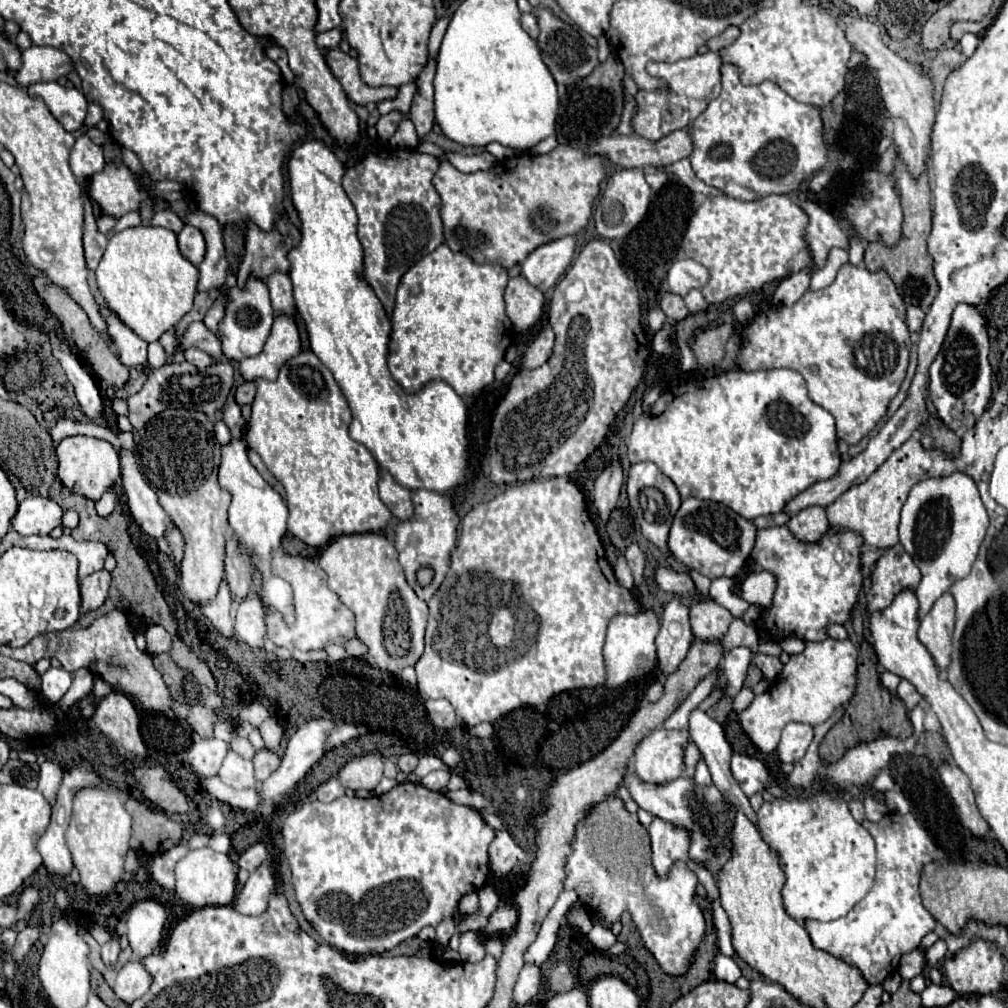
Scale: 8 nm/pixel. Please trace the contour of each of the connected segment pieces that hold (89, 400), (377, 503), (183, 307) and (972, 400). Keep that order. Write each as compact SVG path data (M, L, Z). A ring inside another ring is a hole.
M51 336L51 344L53 344L53 354L59 358L63 370L67 372L67 378L71 380L71 384L75 388L75 394L77 394L77 400L79 400L83 412L91 420L101 420L103 418L103 398L99 394L95 380L81 366L77 356L61 344L61 340L57 336Z
M307 350L285 362L277 380L269 382L257 378L255 386L257 392L251 404L253 414L247 424L245 440L249 448L261 456L271 474L285 486L289 532L305 544L321 548L327 546L335 534L363 534L381 530L391 520L391 512L377 494L377 462L365 446L359 446L359 442L349 436L347 428L351 422L351 410L335 384L333 374L323 368L311 350Z
M135 226L119 234L113 234L95 270L95 282L103 298L103 304L111 308L145 342L159 340L159 336L165 330L173 328L193 308L197 280L199 280L199 272L189 260L181 256L177 248L177 236L167 228L155 228L155 226Z
M959 304L953 310L945 342L937 358L929 366L929 398L937 408L939 420L949 430L959 430L961 426L971 430L985 412L987 404L991 402L993 370L987 360L987 354L989 354L989 338L983 316L975 306Z

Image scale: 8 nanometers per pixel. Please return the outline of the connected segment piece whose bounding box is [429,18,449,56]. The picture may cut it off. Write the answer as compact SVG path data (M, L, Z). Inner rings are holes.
M441 18L441 20L433 26L431 38L429 38L429 52L431 52L431 56L435 56L435 54L439 52L439 44L441 44L441 40L443 40L445 30L447 30L447 24L449 24L449 20L447 20L447 18Z

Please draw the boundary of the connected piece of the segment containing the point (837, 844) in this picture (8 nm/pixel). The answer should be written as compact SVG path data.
M817 794L805 802L763 802L757 818L761 836L779 856L779 866L787 878L781 894L791 918L799 922L809 918L837 920L871 890L875 878L875 842L851 816L845 800Z

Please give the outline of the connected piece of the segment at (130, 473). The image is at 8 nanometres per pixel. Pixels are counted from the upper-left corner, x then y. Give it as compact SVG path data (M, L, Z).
M127 450L121 452L121 478L129 510L143 532L159 540L169 528L177 528L159 506L157 494L149 488L149 484L145 482L143 474L135 464L133 454L129 454Z

